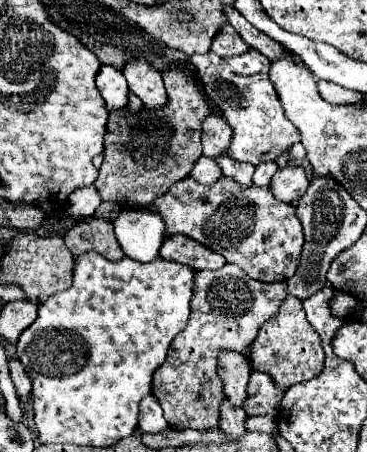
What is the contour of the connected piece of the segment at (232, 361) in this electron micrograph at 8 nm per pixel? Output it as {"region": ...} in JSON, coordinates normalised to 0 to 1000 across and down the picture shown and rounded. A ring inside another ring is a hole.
{"region":[[[610,772],[594,785],[594,830],[605,834],[616,878],[638,896],[659,900],[659,887],[670,883],[670,847],[681,834],[681,808],[665,785]]]}

